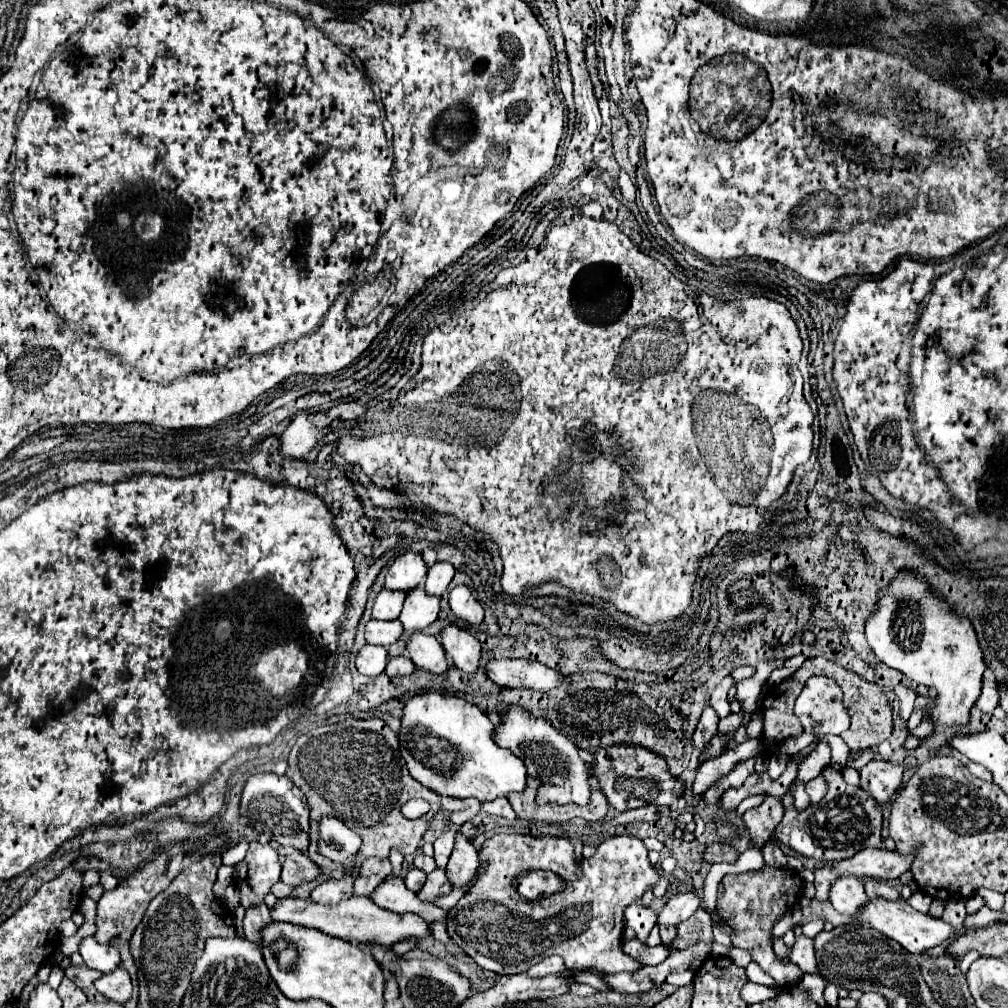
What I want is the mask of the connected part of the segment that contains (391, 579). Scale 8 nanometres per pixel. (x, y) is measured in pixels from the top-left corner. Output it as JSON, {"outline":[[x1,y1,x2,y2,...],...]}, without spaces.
{"outline":[[405,552,395,558,395,562,389,566,385,576,385,588,387,590,411,590,415,588,427,574,427,566,417,552]]}

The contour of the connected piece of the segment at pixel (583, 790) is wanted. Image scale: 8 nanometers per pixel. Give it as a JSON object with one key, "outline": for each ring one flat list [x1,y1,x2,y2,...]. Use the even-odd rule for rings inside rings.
{"outline":[[509,704,509,708,499,714,499,724,495,726,495,742,501,748,515,752,515,756,523,760,527,772,543,780,543,786,537,794,539,804,575,802,579,806,585,806,589,802,589,766,579,758,575,744,571,744,567,736,555,732,555,728,541,716,533,716,531,712]]}

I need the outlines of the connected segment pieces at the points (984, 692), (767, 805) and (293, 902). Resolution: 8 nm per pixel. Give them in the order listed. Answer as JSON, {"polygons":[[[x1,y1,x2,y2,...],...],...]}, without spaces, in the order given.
{"polygons":[[[983,680,983,688,981,688,981,696,979,700,975,702,975,706,981,710,981,712,987,712,991,714,997,706,999,706,999,690,997,690,997,682,995,680]],[[765,796,761,806,751,808,743,814,745,828,751,834,751,840,755,842,757,848,761,848,771,838,775,826,781,822,781,814,783,814,781,798,773,796]],[[353,896,347,898,335,906,325,906,325,904,315,904,311,898,279,898,275,902,275,906,271,908,271,920,273,922,291,922,297,926,307,926,307,928,315,928,321,930,329,936,335,938,343,938,355,946,359,944,385,944,391,946,403,938,415,936,415,938,423,938,429,934,429,924,419,918,417,914,393,914,393,912,383,912,383,908,375,906,373,900,365,898,365,896]]]}

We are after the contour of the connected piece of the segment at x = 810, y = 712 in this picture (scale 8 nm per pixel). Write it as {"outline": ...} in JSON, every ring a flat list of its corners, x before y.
{"outline":[[827,676,807,680,795,700,795,716,803,724,803,732,817,736,839,736,851,724,851,716,843,704,843,692,837,682]]}

